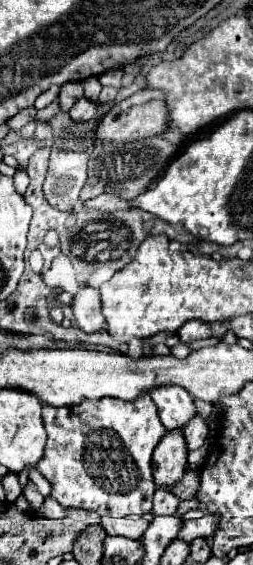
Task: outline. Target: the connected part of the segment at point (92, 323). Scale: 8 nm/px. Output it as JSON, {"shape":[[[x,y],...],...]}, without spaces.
{"shape":[[[81,287],[71,303],[73,319],[79,329],[85,333],[95,333],[105,327],[105,319],[101,313],[101,297],[95,287]]]}

